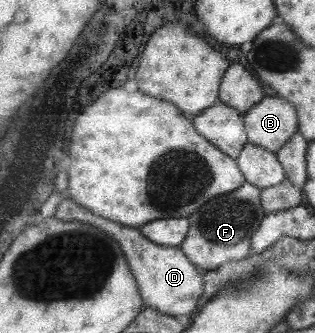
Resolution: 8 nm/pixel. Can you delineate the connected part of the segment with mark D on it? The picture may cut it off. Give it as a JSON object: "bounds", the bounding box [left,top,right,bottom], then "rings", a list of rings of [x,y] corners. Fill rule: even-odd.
{"bounds":[54,197,207,317],"rings":[[[69,197],[57,206],[54,216],[65,221],[87,221],[87,224],[101,228],[112,238],[115,238],[122,246],[128,264],[138,281],[145,306],[173,317],[189,317],[191,313],[198,310],[200,297],[204,295],[204,275],[207,271],[195,265],[180,247],[159,245],[143,235],[140,227],[124,226],[119,222],[111,221],[109,218],[99,217],[89,208],[83,211],[83,207],[77,205]]]}

